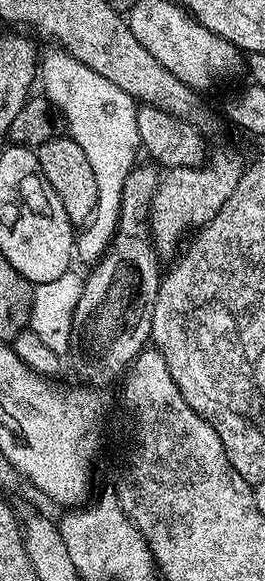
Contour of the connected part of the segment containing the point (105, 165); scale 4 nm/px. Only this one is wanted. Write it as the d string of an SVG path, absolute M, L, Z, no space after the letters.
M53 49L40 56L39 59L39 83L42 83L43 94L46 99L52 101L54 108L58 112L65 114L65 123L69 126L68 138L75 140L79 149L87 153L87 161L91 165L91 170L95 173L95 185L99 185L99 201L95 201L95 213L90 217L88 223L80 228L75 239L75 259L78 264L86 263L92 265L98 263L102 255L109 250L109 242L113 240L113 235L117 232L117 221L119 219L119 209L123 199L123 181L127 181L127 173L132 171L138 162L137 151L142 150L141 138L139 137L139 125L137 124L138 100L132 99L119 85L111 85L107 77L99 77L95 69L83 65L71 53L60 49Z

